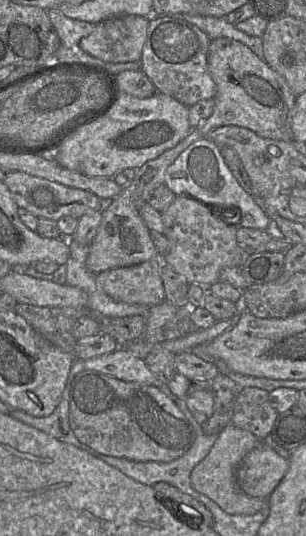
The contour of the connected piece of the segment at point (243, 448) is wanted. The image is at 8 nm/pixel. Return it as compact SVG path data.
M233 424L227 425L217 437L208 455L193 469L192 487L213 500L225 512L233 515L253 515L267 505L267 499L251 497L237 485L236 470L244 456L262 442L253 433Z

